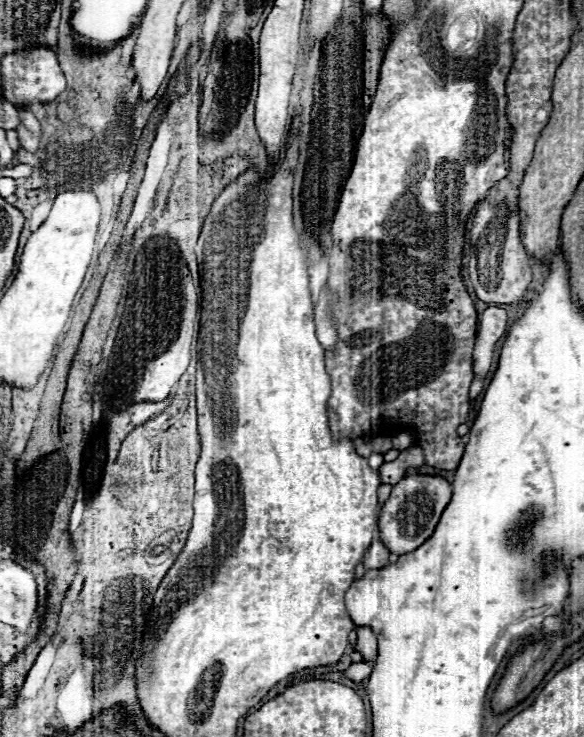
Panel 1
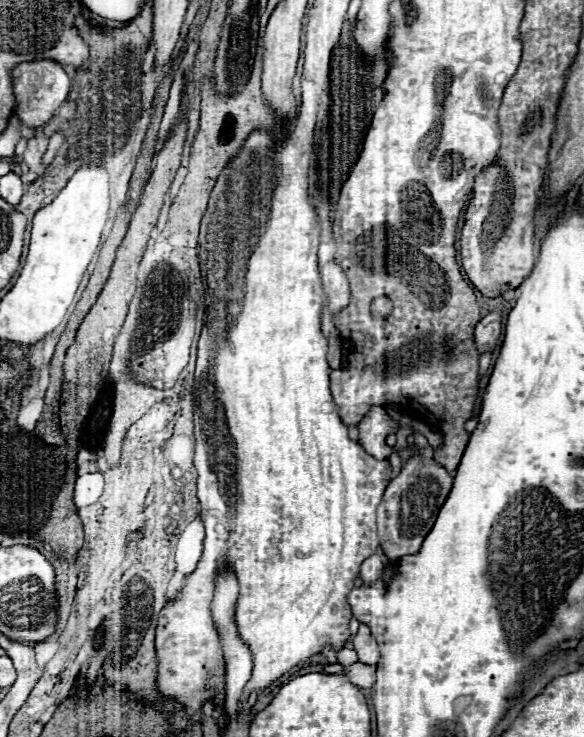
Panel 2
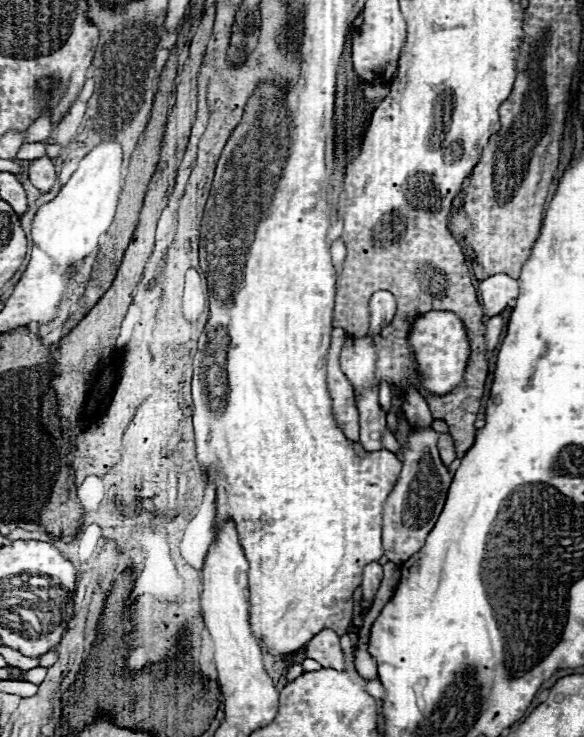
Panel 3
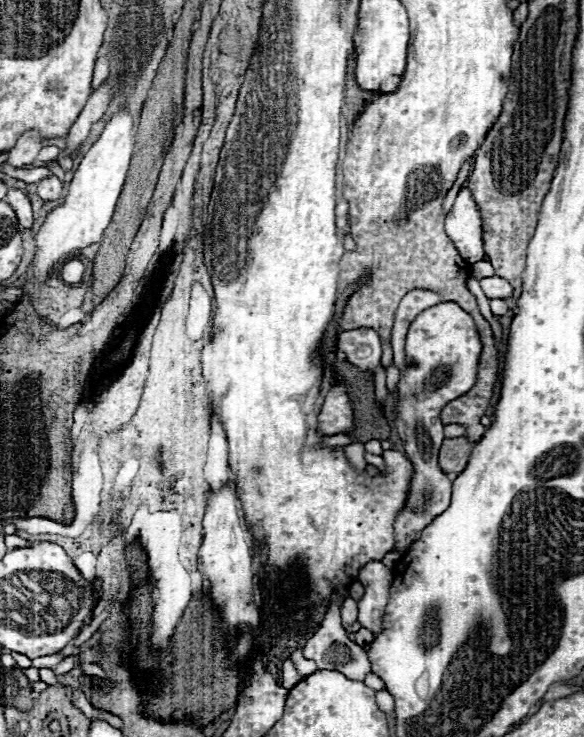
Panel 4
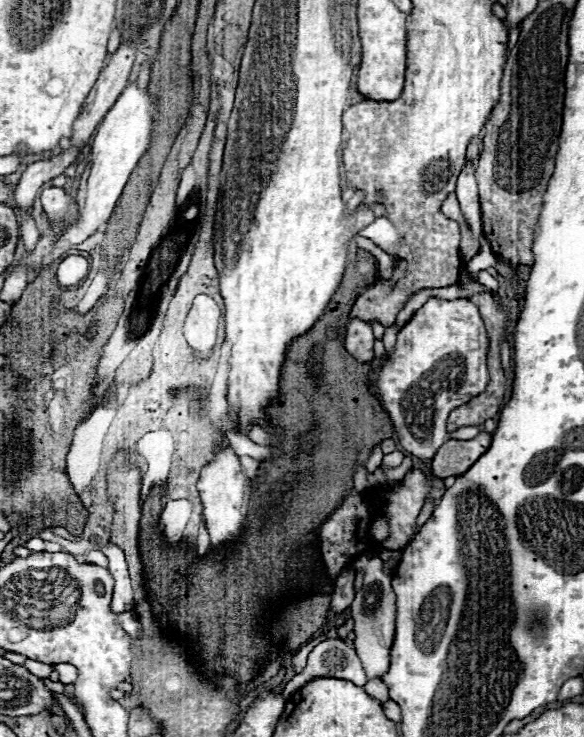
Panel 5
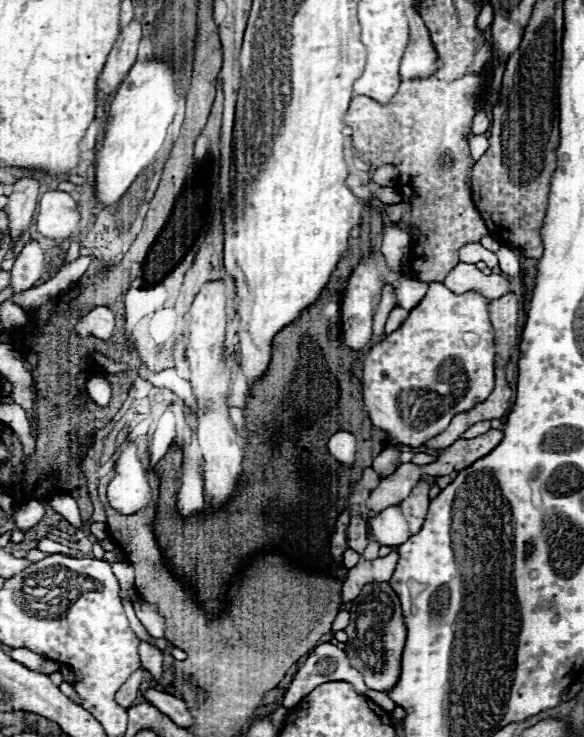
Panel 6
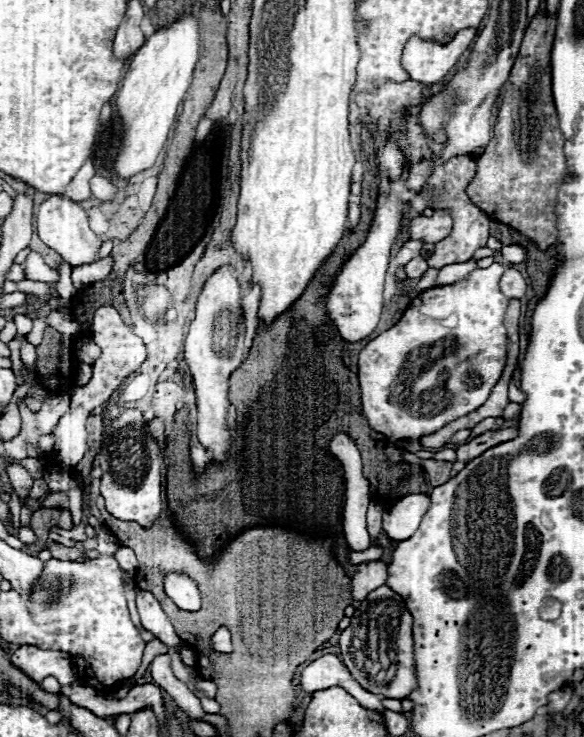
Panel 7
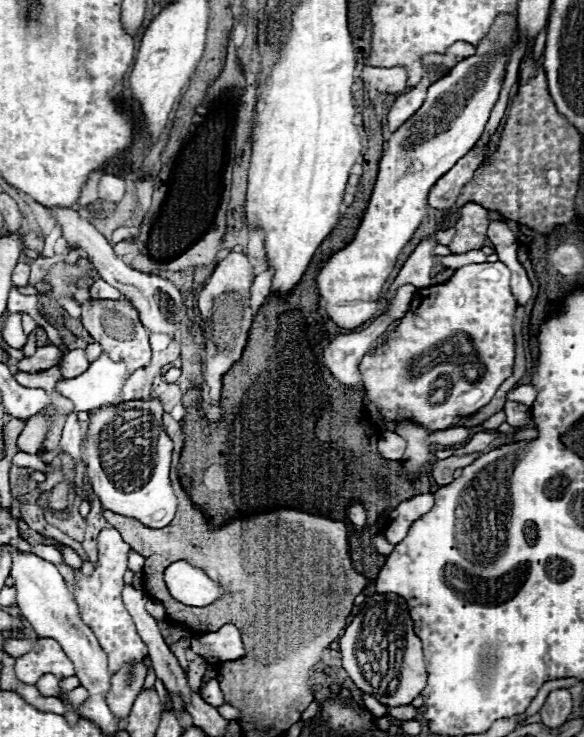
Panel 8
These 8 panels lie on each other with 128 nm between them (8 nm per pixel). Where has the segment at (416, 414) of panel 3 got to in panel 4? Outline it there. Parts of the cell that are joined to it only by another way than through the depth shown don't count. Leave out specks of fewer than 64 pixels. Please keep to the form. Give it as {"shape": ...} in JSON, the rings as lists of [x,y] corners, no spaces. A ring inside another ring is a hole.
{"shape":[[[412,290],[408,292],[396,312],[396,320],[394,320],[394,328],[392,328],[392,350],[394,350],[394,366],[398,370],[406,370],[406,354],[404,354],[404,340],[406,340],[406,332],[412,324],[412,320],[426,308],[434,306],[442,302],[438,294],[428,292],[428,290]]]}

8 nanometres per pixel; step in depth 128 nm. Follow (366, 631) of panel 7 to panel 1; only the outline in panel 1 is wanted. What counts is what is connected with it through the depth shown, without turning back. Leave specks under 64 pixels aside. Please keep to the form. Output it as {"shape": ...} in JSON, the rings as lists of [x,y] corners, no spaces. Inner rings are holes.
{"shape":[[[374,538],[372,544],[370,544],[370,554],[368,554],[368,560],[366,560],[366,570],[386,566],[388,564],[388,556],[390,556],[390,550],[386,548],[386,544],[380,538]]]}

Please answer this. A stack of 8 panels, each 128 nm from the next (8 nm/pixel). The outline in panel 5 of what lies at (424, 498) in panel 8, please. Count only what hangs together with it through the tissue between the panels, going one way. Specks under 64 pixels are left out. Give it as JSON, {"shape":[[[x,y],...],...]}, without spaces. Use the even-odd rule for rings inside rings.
{"shape":[[[376,520],[374,524],[372,524],[372,530],[370,530],[370,536],[374,538],[374,540],[384,540],[386,536],[388,536],[388,524],[386,524],[386,520]]]}

